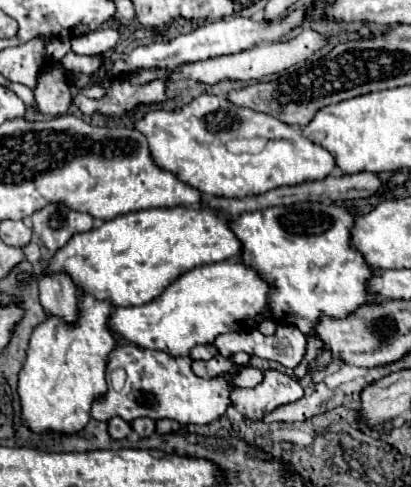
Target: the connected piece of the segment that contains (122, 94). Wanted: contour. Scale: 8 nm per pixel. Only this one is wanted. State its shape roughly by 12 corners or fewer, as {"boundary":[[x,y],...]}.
{"boundary":[[115,80],[103,98],[83,94],[73,104],[83,114],[119,120],[137,104],[167,100],[167,80],[133,86]]}

